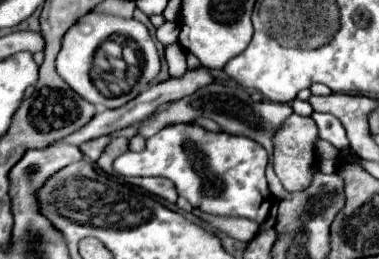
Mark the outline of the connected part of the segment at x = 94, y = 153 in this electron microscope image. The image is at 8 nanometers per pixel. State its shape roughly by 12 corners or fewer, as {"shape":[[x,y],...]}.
{"shape":[[96,138],[78,146],[88,162],[96,162],[110,138]]}

